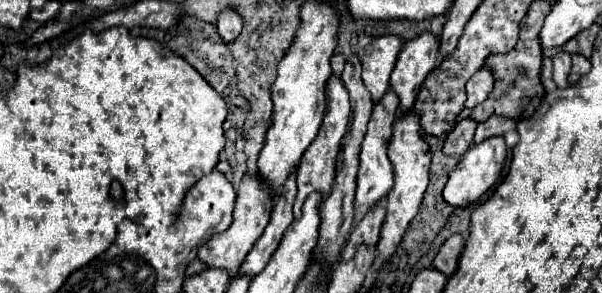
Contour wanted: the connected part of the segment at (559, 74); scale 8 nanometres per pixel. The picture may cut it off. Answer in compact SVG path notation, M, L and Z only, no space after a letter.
M560 51L560 53L556 53L556 55L552 57L552 63L554 63L552 75L554 75L554 81L556 81L558 87L566 87L566 85L568 85L566 77L568 77L568 73L570 73L570 57L572 57L572 55L566 53L566 51Z

